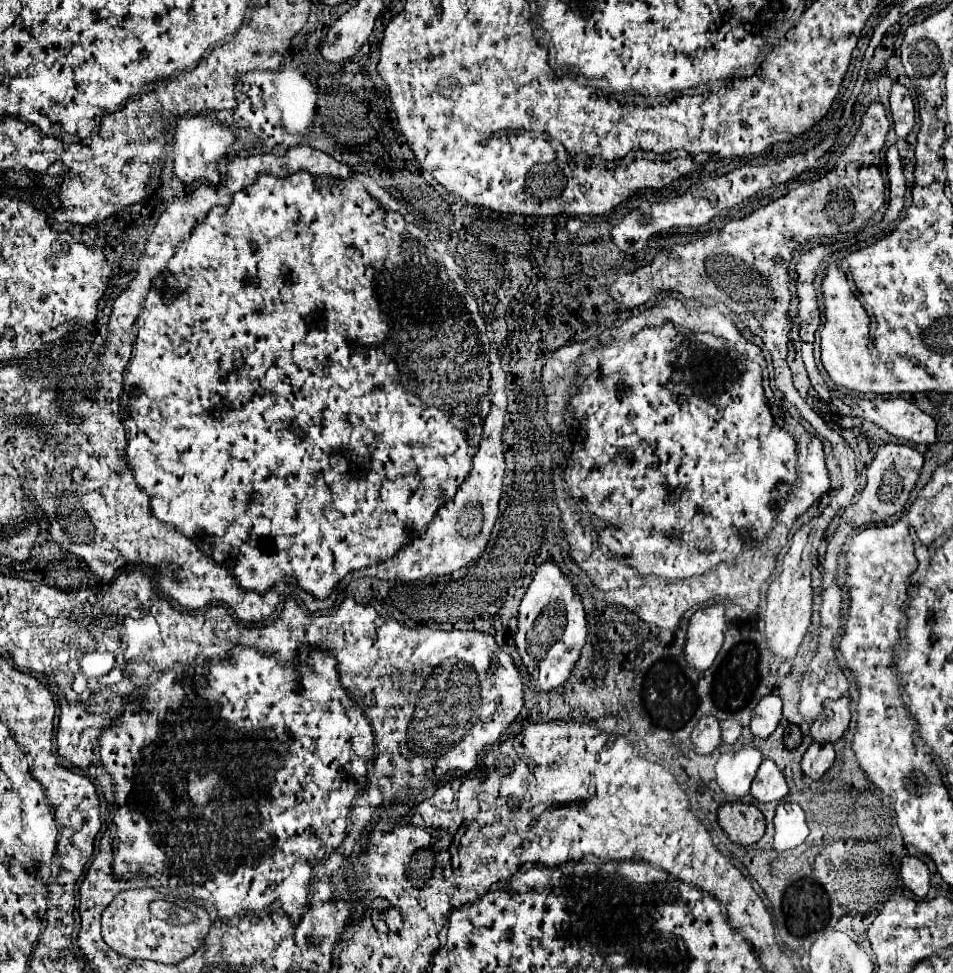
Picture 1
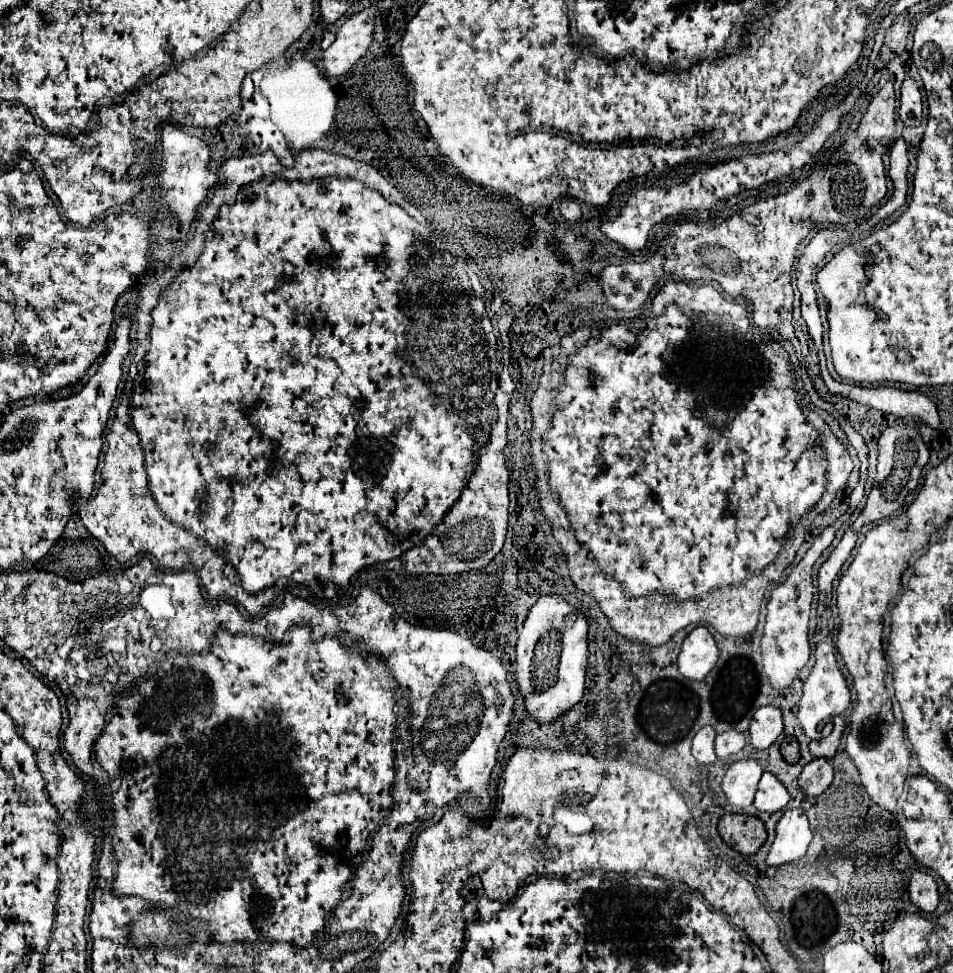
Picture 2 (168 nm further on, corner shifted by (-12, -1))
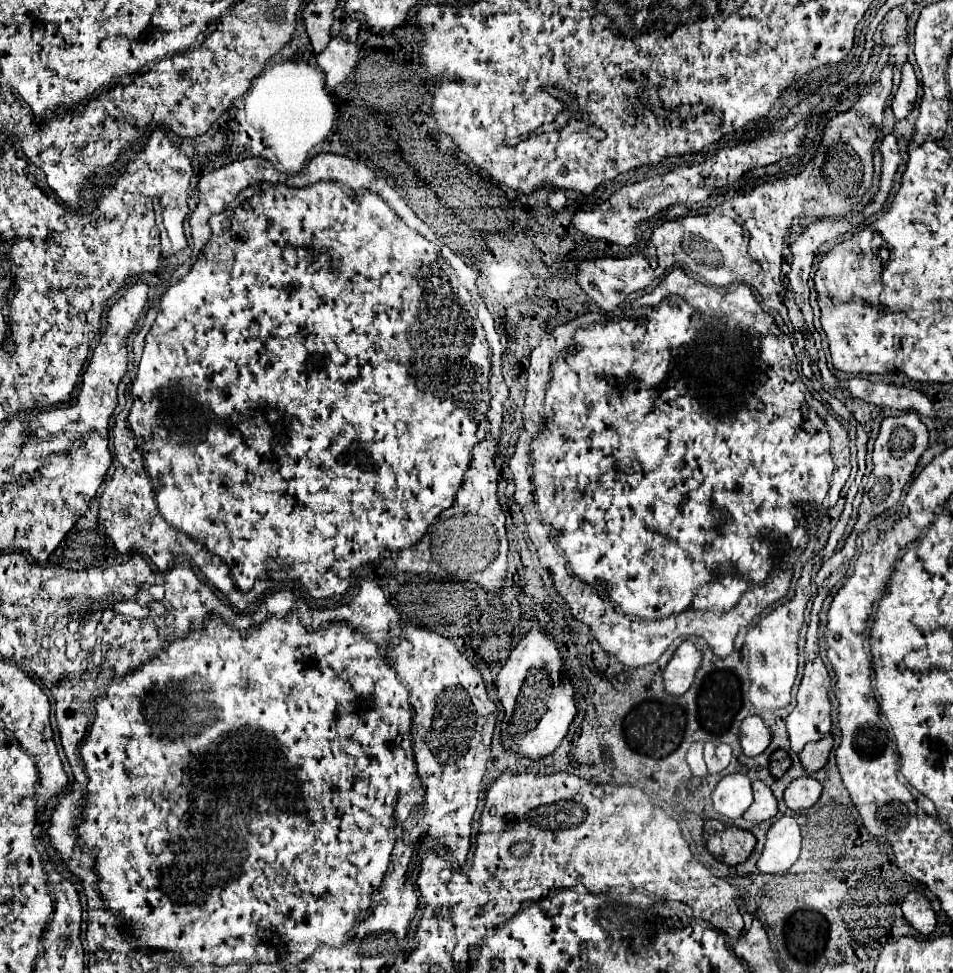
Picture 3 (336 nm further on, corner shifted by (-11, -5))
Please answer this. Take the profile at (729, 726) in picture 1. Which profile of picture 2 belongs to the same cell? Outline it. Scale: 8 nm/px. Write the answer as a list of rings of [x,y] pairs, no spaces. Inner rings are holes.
[[[734,729],[726,731],[726,733],[720,733],[716,737],[716,743],[714,743],[716,757],[718,759],[728,759],[730,755],[738,753],[744,745],[746,745],[746,737],[742,733],[736,733]]]

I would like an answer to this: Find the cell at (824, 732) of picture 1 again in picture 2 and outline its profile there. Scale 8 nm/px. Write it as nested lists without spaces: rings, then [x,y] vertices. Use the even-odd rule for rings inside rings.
[[[834,717],[832,719],[834,723],[834,729],[832,733],[826,737],[826,739],[820,739],[820,741],[812,741],[810,743],[810,753],[812,757],[824,757],[824,759],[832,759],[838,751],[838,745],[840,745],[840,735],[844,731],[844,717]]]

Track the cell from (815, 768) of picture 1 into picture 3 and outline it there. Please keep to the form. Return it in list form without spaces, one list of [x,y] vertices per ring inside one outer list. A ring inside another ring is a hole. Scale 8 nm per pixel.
[[[799,777],[791,781],[791,785],[785,791],[785,803],[789,809],[809,809],[813,807],[821,797],[821,783],[813,777]]]

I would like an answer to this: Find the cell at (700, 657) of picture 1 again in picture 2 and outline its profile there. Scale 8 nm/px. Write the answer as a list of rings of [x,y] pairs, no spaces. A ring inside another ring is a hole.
[[[706,627],[692,629],[678,655],[678,671],[690,681],[702,681],[718,661],[718,647]]]

